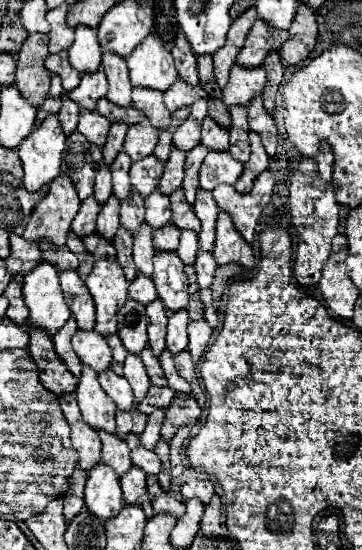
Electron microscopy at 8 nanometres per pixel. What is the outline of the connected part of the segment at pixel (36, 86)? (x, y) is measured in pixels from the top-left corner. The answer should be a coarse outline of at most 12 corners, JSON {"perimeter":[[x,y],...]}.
{"perimeter":[[30,33],[18,51],[16,87],[40,107],[52,73],[48,35]]}

